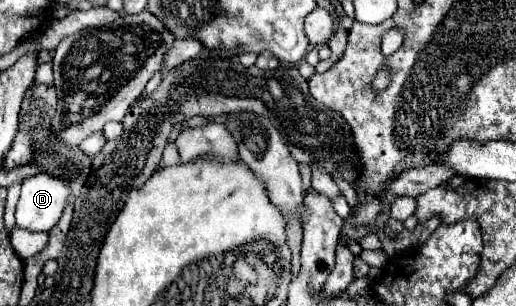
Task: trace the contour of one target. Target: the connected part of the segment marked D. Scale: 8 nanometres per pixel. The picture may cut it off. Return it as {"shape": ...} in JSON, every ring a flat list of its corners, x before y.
{"shape":[[44,172,26,178,16,206,16,226,30,232,50,232,62,216,68,194,62,180]]}

